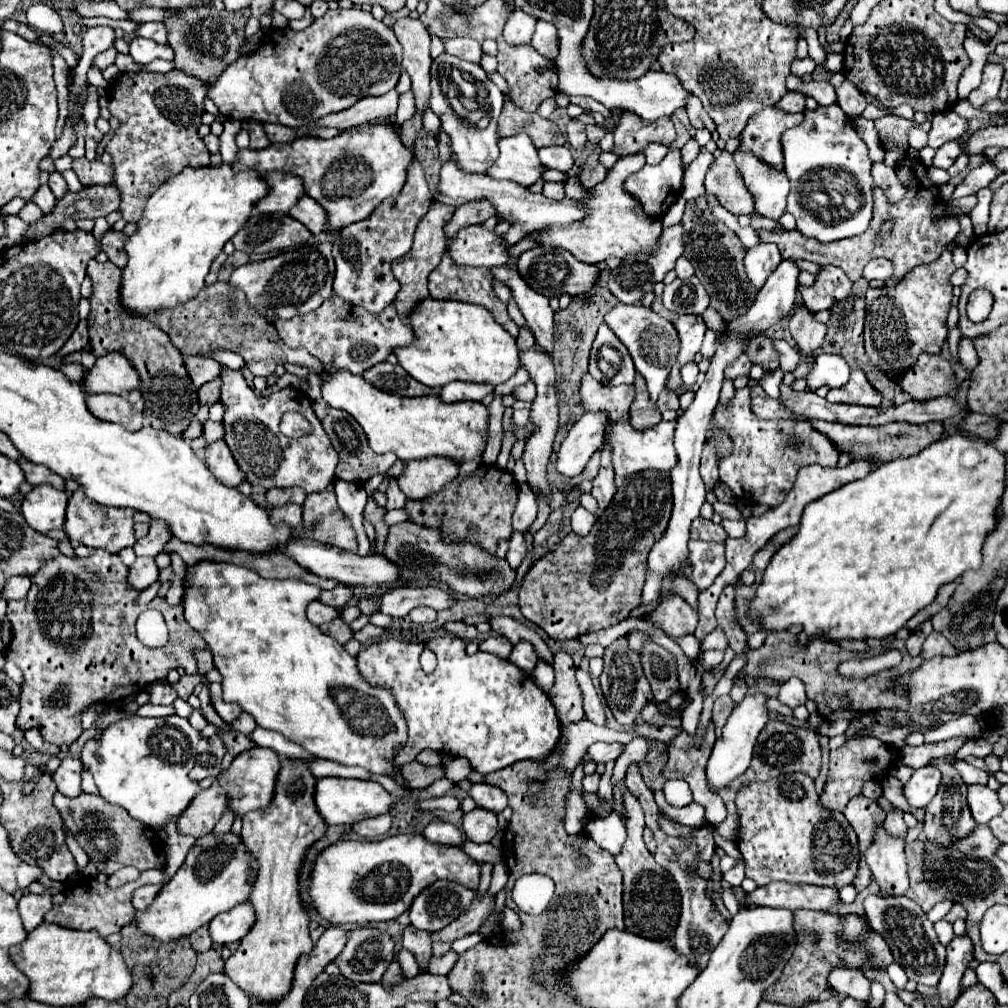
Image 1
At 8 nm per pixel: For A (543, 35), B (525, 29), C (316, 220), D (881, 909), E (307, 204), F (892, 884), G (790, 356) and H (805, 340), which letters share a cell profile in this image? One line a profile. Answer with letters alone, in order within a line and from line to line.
A
B
C E
D
F
G
H

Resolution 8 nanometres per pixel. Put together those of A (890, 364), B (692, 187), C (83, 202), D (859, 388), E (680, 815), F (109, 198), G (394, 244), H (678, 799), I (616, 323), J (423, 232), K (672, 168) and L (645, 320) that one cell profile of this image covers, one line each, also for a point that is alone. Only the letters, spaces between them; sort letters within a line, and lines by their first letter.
A
B
C F
D
E
G
H
I L
J
K

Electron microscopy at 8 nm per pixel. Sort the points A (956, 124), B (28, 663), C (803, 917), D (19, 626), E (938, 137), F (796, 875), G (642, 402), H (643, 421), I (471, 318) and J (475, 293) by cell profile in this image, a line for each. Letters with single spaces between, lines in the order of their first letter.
A E
B D
C
F
G H
I
J

